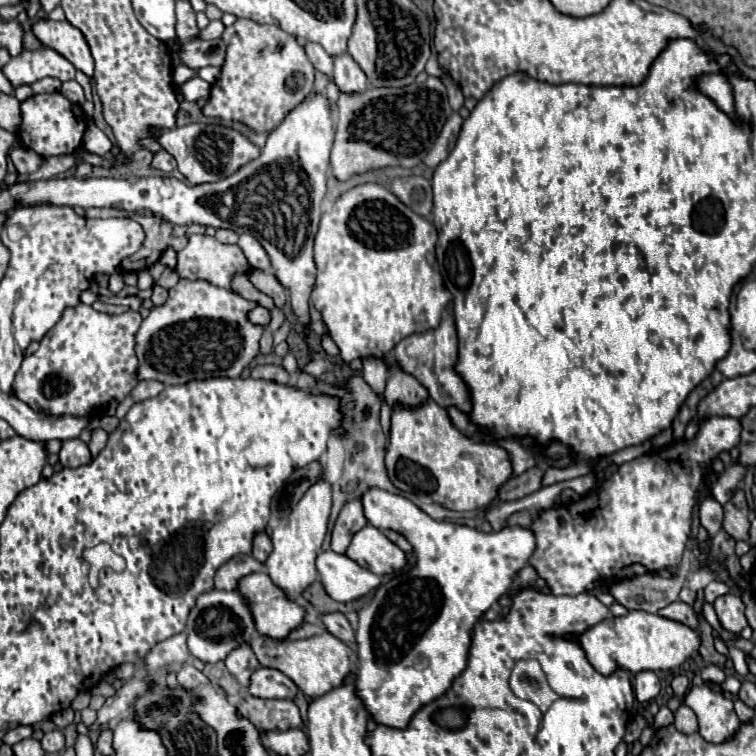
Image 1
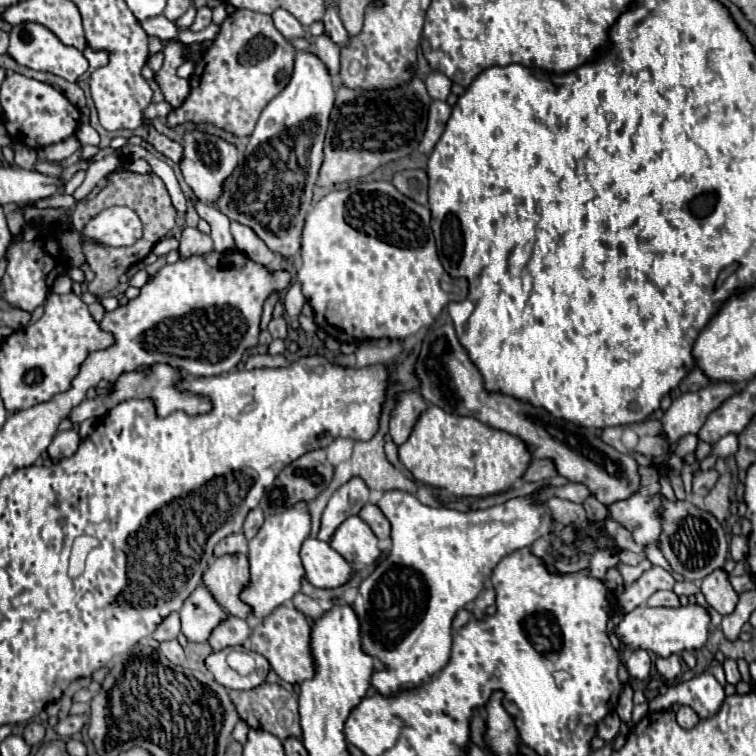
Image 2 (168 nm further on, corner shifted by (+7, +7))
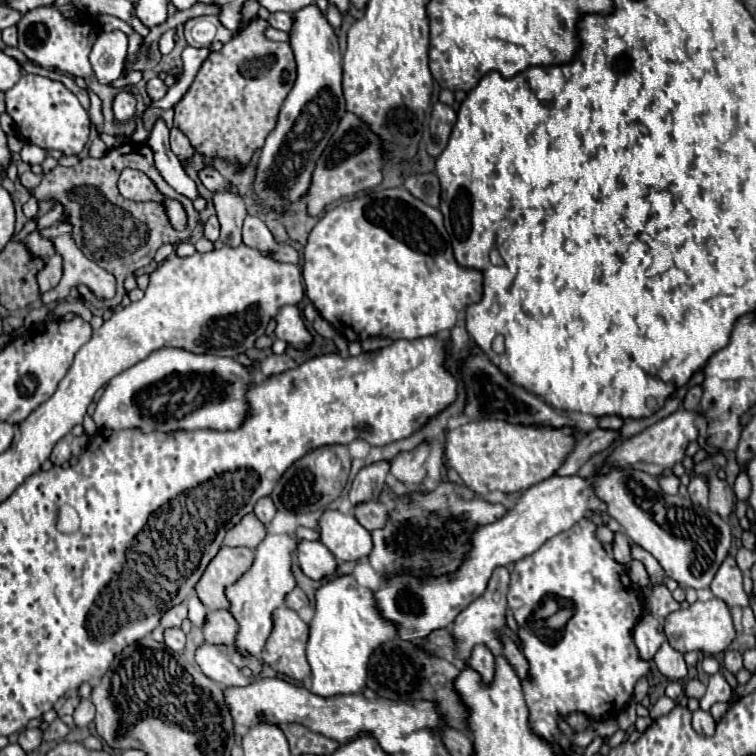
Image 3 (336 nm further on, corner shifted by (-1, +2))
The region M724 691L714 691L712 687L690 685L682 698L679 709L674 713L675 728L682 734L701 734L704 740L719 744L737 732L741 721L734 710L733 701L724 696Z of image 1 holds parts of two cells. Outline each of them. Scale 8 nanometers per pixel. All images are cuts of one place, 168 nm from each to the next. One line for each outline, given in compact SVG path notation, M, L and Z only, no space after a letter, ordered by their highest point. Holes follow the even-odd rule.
M690 685L687 693L682 698L682 704L691 708L697 715L698 734L704 740L719 744L728 740L737 732L741 721L734 710L733 701L724 696L724 691L714 691L712 687Z
M685 704L679 706L679 709L674 713L675 728L682 734L698 733L698 720L697 715L691 708L685 707Z

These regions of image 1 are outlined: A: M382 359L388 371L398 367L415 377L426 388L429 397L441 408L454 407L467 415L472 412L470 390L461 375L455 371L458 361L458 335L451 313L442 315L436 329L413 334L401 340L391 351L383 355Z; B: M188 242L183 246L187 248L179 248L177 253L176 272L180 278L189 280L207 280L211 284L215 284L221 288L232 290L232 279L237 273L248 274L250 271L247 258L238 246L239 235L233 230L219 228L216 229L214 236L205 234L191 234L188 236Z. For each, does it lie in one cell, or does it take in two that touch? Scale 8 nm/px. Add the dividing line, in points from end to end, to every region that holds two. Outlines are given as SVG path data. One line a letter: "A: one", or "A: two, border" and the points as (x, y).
A: one
B: two, border (213, 236), (222, 243), (237, 245)

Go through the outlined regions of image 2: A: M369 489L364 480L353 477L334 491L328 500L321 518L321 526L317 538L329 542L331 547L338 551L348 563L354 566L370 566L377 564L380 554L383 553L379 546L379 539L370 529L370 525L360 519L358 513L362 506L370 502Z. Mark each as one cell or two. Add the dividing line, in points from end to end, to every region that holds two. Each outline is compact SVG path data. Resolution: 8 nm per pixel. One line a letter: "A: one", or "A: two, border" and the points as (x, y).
A: two, border (357, 516), (350, 516), (333, 533), (329, 541)

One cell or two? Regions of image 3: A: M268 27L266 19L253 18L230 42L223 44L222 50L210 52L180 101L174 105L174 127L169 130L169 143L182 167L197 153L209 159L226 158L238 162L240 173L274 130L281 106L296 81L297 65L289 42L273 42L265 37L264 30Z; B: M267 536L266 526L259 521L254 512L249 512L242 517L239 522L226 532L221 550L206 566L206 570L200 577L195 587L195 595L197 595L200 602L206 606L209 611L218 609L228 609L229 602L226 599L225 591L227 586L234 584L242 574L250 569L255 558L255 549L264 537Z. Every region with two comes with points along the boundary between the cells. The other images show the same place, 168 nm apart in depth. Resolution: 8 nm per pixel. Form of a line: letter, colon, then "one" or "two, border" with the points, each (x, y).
A: two, border (174, 127), (176, 126), (193, 144), (195, 152)
B: two, border (223, 545), (243, 545), (253, 550)

